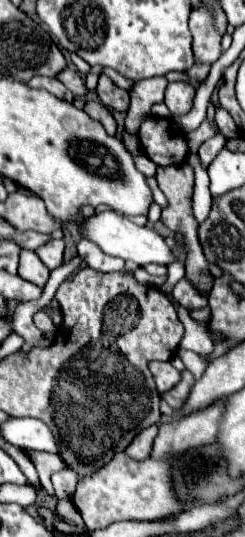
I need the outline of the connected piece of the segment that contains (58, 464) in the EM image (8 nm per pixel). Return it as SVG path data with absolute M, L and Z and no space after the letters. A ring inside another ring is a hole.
M30 452L30 454L32 454L32 460L34 460L34 466L38 468L42 488L50 496L54 496L54 488L52 488L52 482L50 482L50 472L67 469L67 465L58 454L48 454L48 452L40 452L40 454Z

